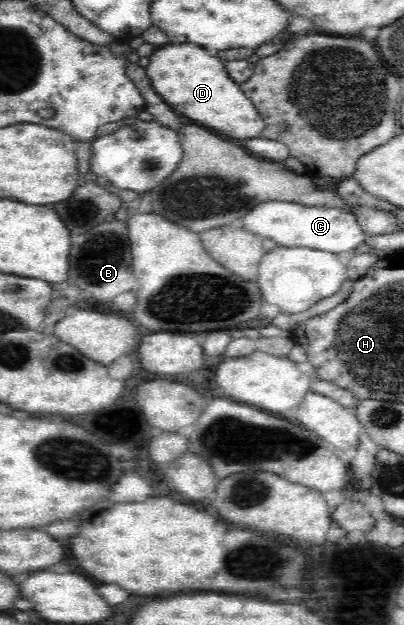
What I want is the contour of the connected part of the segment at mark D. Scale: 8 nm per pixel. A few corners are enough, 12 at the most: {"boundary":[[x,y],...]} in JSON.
{"boundary":[[192,44],[145,68],[168,105],[232,139],[262,138],[259,109]]}

